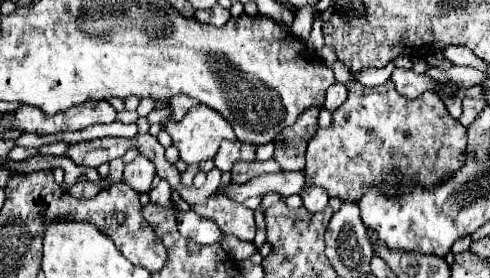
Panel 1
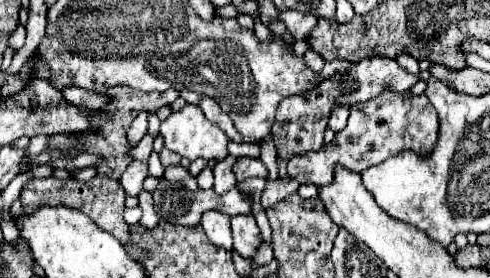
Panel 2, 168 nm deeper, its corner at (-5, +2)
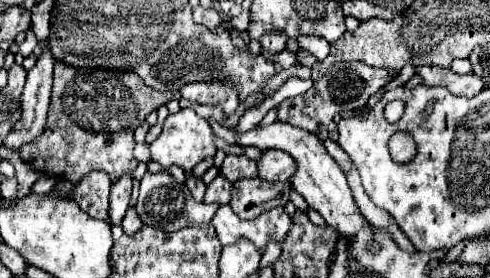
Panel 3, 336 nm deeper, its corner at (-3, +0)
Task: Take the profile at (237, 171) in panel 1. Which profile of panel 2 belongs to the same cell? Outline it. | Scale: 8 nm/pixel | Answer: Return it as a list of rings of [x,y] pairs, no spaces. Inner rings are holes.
[[[238,158],[234,164],[234,174],[238,180],[246,180],[250,176],[268,176],[268,168],[264,166],[262,160],[254,160],[254,158]]]

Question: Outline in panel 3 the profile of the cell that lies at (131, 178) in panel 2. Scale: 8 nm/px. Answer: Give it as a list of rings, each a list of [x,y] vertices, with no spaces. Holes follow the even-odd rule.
[[[126,174],[120,178],[120,182],[112,184],[110,190],[110,224],[120,224],[130,202],[130,192],[132,192],[132,178]]]

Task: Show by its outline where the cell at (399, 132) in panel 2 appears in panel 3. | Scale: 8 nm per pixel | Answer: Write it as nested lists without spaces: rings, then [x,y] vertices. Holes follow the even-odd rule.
[[[268,150],[262,152],[258,158],[258,178],[276,182],[276,180],[288,180],[292,176],[292,158],[284,152]]]

